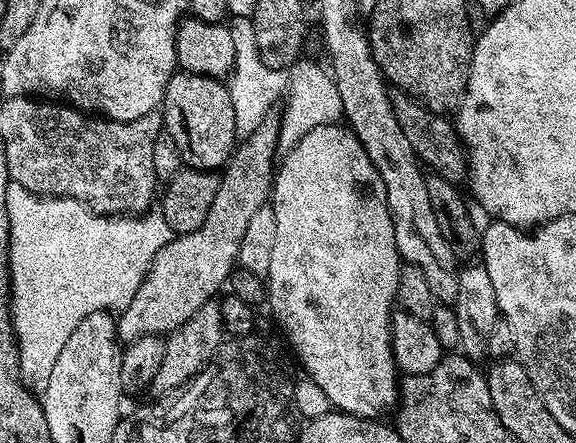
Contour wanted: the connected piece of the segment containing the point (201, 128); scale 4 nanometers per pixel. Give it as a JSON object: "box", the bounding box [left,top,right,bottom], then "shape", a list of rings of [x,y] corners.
{"box":[161,70,237,172],"shape":[[[180,70],[167,82],[161,114],[165,134],[177,141],[177,149],[190,170],[218,172],[226,167],[237,146],[233,101],[226,82]]]}

